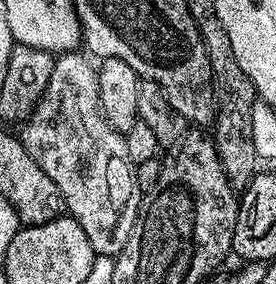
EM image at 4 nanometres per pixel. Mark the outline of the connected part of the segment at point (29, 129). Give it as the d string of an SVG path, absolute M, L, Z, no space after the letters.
M64 52L53 61L46 90L23 123L26 152L40 163L42 172L54 180L67 213L86 232L97 255L121 254L130 240L128 205L137 189L134 164L124 153L126 140L114 129L98 107L98 70L80 52Z

